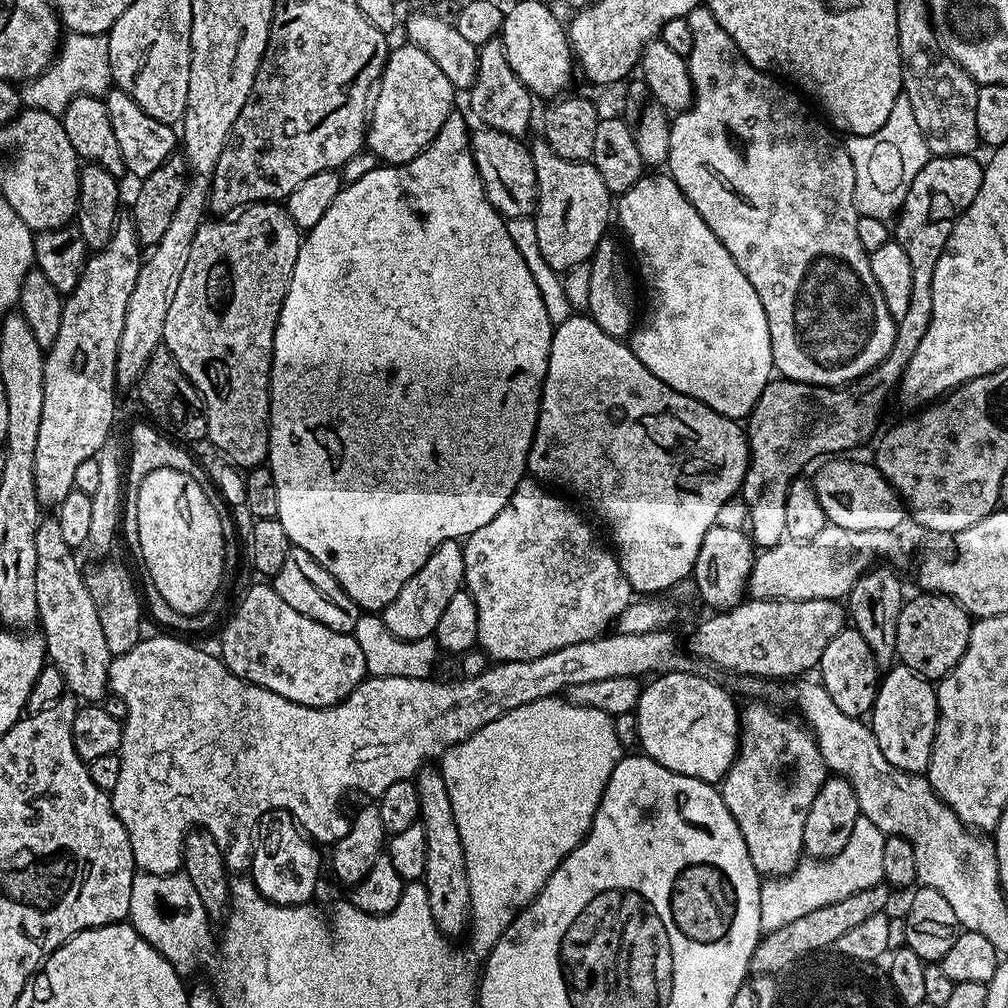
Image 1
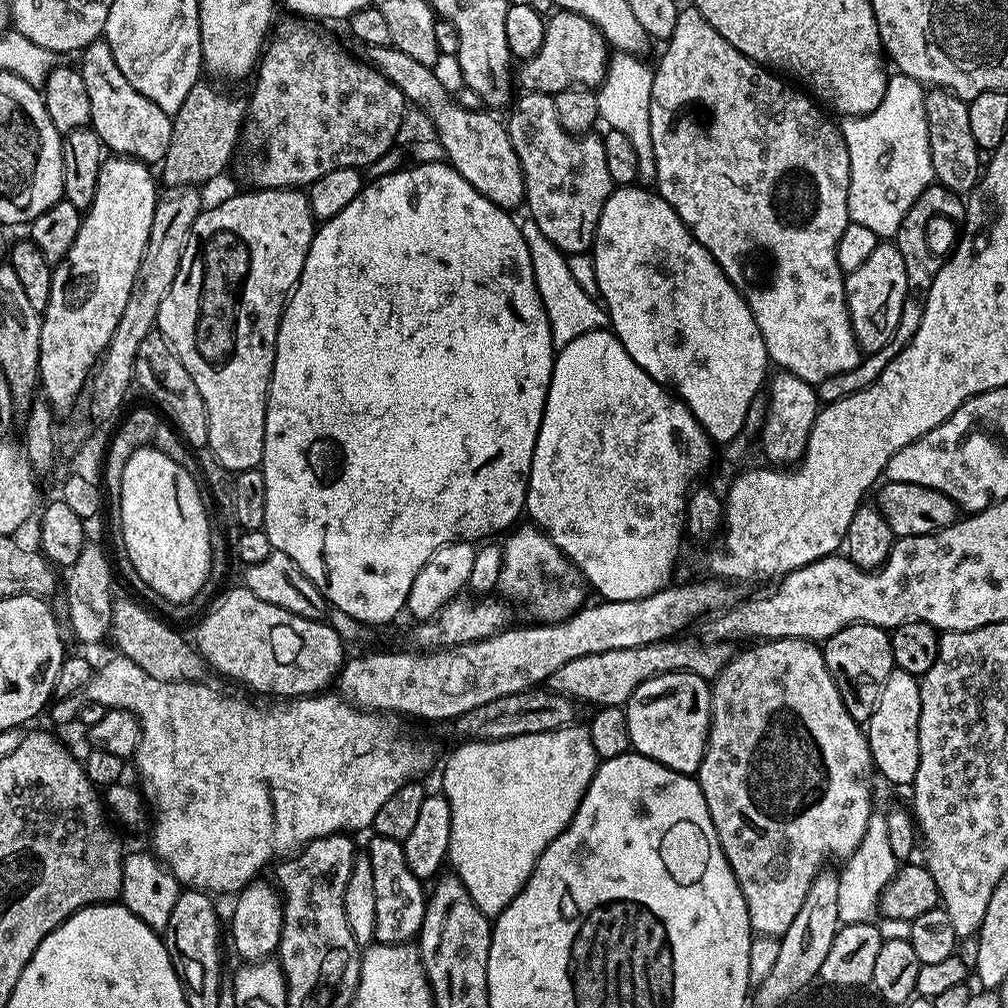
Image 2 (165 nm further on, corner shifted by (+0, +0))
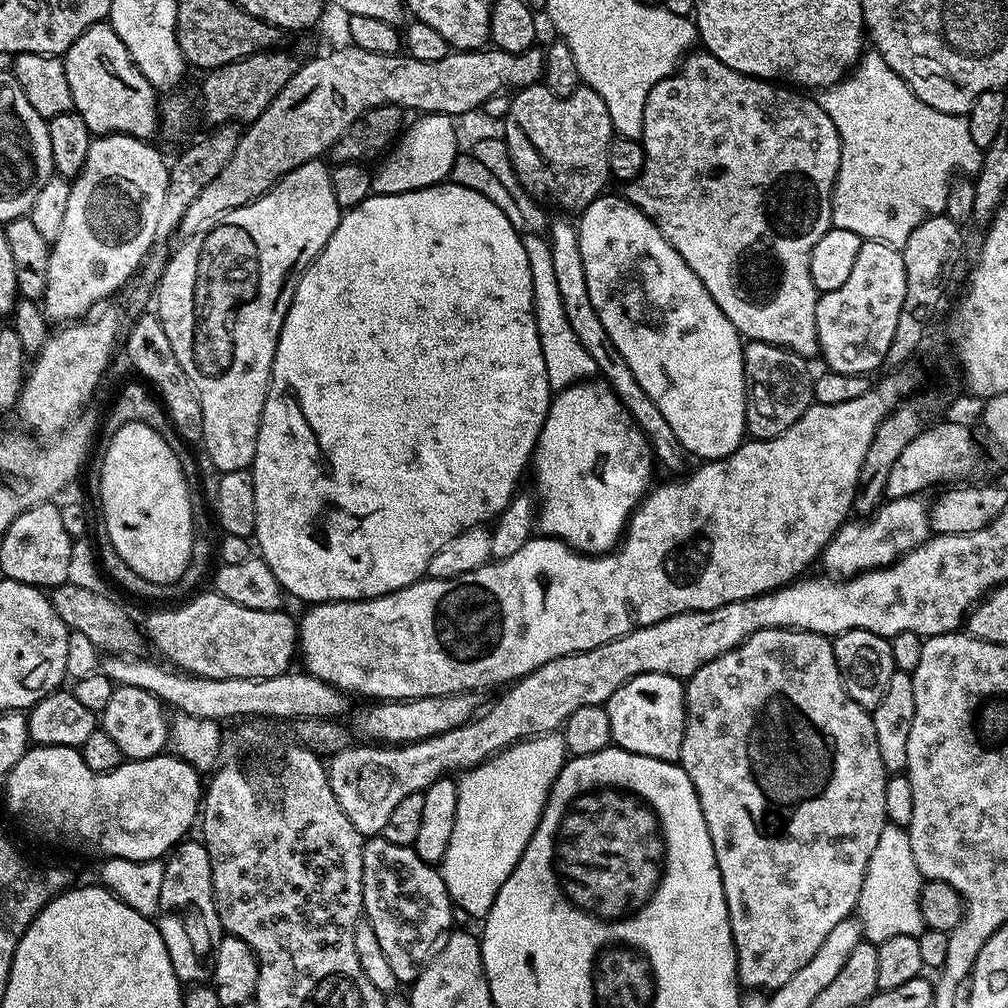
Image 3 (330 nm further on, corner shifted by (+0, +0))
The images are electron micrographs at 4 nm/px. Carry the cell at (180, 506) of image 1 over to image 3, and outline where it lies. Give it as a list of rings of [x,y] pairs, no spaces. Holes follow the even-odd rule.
[[[132,421],[107,437],[108,449],[99,461],[98,503],[104,507],[103,531],[131,570],[152,583],[173,585],[191,560],[194,523],[187,499],[156,501],[148,496],[148,484],[180,484],[182,480],[182,466],[169,437],[164,436],[163,431]]]

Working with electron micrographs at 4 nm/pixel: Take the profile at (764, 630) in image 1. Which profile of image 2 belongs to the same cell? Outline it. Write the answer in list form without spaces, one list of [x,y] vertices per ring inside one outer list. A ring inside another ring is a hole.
[[[669,638],[626,650],[602,650],[602,654],[582,654],[582,658],[564,663],[563,666],[558,666],[558,670],[554,670],[554,674],[550,674],[546,682],[547,691],[568,696],[581,705],[621,707],[627,705],[636,687],[650,678],[671,672],[693,672],[702,679],[711,681],[734,655],[733,645],[728,642],[682,639]]]

